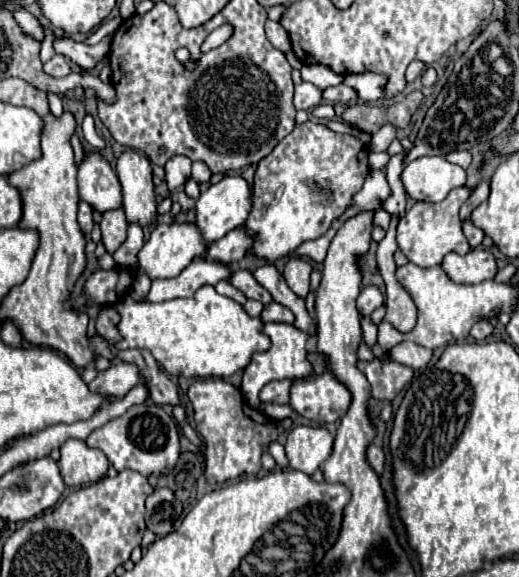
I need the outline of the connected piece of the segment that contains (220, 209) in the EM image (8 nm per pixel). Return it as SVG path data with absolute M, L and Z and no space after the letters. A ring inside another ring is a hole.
M229 174L223 180L219 180L217 184L211 184L205 192L201 192L201 196L197 198L195 204L195 224L201 232L201 238L205 242L213 242L223 238L229 230L245 224L247 216L251 212L251 192L249 192L249 184L239 176L239 174Z

